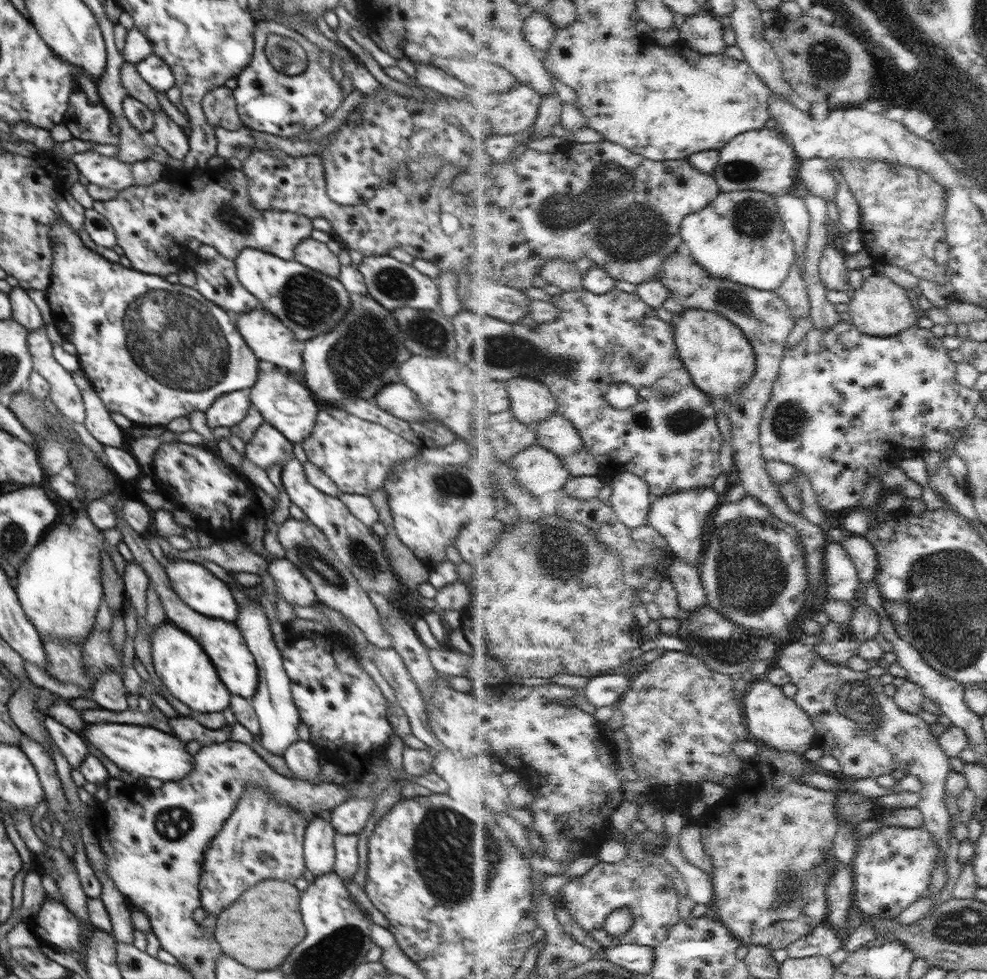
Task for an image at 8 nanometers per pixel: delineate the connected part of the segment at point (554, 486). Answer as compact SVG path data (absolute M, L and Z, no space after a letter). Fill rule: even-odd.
M540 440L510 461L518 479L538 496L562 490L574 477L564 457Z

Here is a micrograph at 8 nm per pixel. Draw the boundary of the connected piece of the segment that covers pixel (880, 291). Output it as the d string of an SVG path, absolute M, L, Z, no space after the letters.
M869 272L849 306L852 322L866 334L892 336L918 324L918 310L911 292L883 274Z

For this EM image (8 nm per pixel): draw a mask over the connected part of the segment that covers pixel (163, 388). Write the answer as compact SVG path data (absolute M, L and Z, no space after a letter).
M62 216L55 226L52 226L50 234L52 241L52 277L50 287L46 291L46 299L49 302L51 315L56 328L64 341L71 342L77 350L81 369L87 374L89 382L97 392L106 410L124 414L132 424L136 426L167 426L171 420L179 416L187 417L191 412L198 410L203 413L208 407L224 393L251 388L258 380L260 360L254 356L254 351L248 347L240 331L233 325L231 317L223 308L216 306L212 301L204 299L194 288L187 288L182 284L170 284L164 277L138 272L130 267L125 267L119 262L108 260L101 250L93 251L81 240L78 233L74 233Z

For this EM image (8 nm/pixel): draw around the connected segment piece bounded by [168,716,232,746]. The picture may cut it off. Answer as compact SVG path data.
M190 716L168 719L168 724L172 727L174 734L185 743L197 740L202 746L208 746L212 743L232 740L230 737L232 726L228 724L220 729L208 729Z

